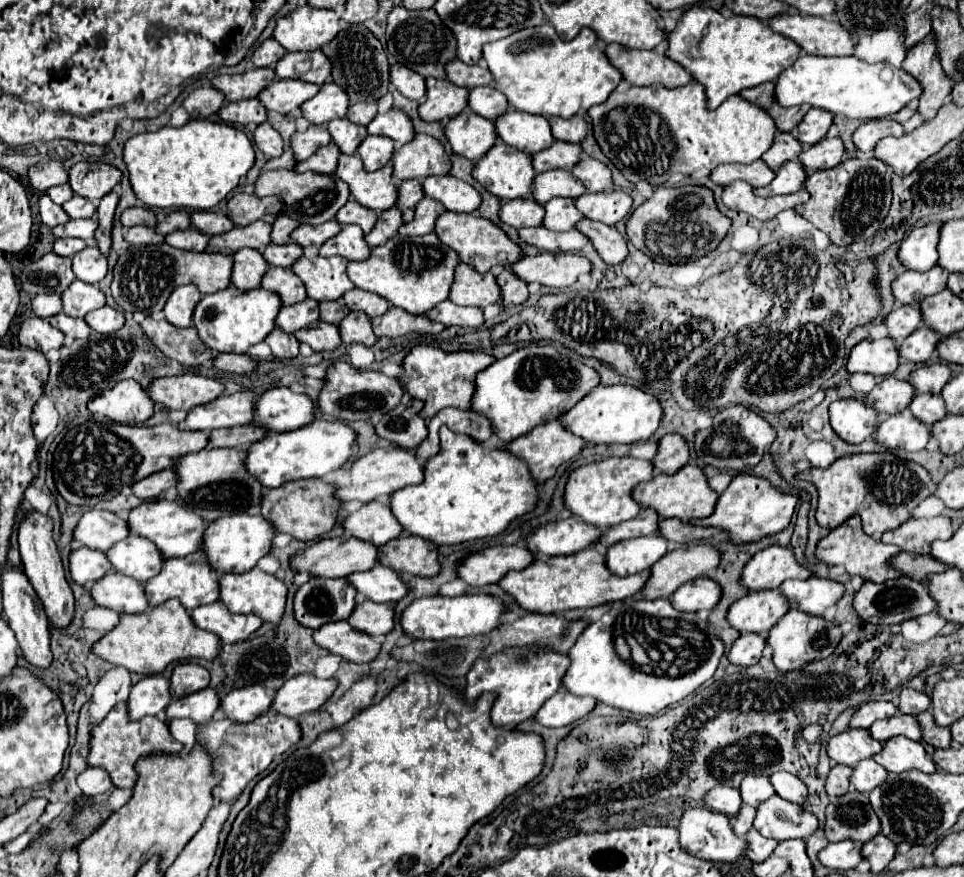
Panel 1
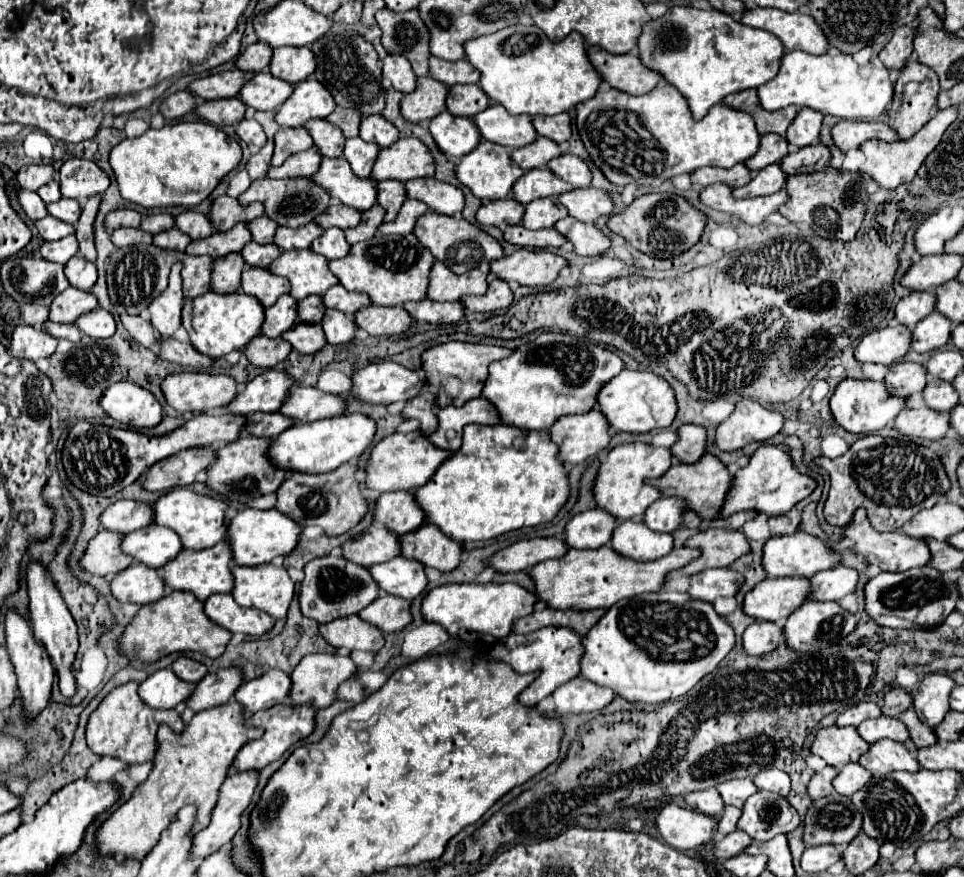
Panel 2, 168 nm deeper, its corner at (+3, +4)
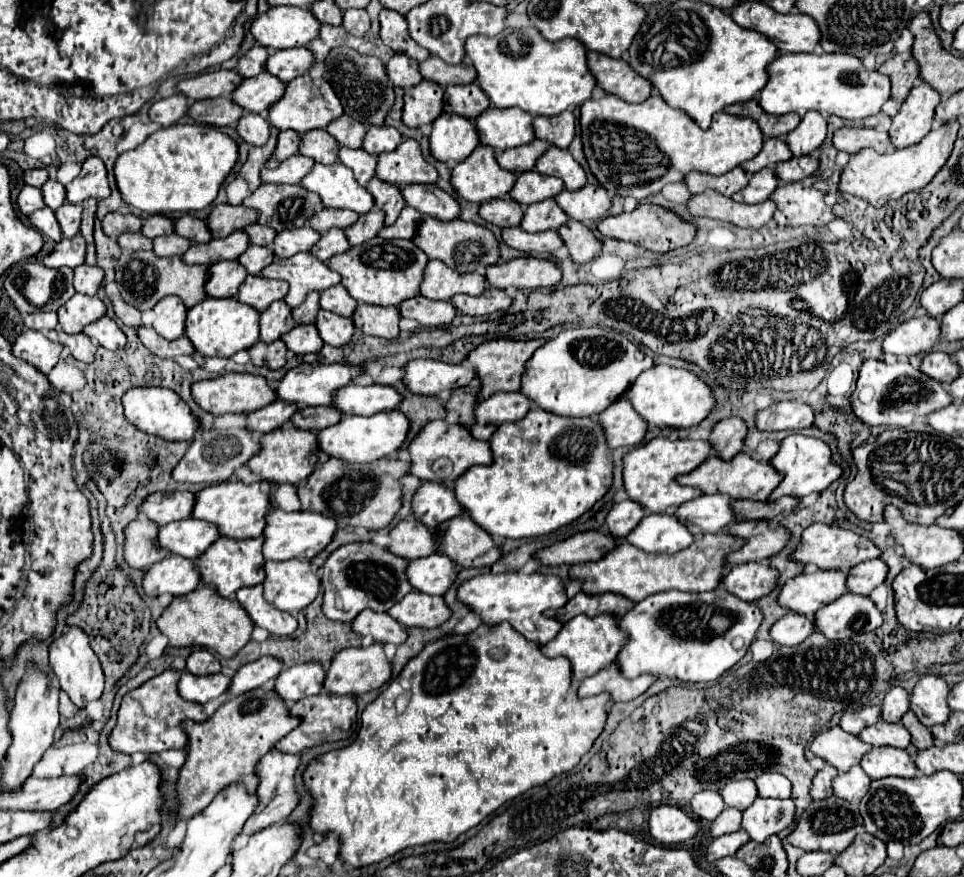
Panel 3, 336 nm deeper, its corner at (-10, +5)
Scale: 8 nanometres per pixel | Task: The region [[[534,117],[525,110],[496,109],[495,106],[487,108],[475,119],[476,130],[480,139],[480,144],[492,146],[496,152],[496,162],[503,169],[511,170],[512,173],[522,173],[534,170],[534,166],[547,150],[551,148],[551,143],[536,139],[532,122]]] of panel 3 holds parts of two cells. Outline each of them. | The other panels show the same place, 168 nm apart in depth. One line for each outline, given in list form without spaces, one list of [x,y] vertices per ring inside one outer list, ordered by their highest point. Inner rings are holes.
[[[495,106],[487,108],[480,116],[475,119],[476,130],[480,139],[480,144],[492,146],[496,154],[503,153],[511,148],[518,148],[536,139],[532,122],[534,117],[525,110],[512,109],[496,109]]]
[[[535,139],[518,148],[505,150],[496,155],[496,162],[503,169],[511,170],[512,173],[522,173],[534,170],[534,166],[547,150],[551,148],[551,143],[541,139]]]

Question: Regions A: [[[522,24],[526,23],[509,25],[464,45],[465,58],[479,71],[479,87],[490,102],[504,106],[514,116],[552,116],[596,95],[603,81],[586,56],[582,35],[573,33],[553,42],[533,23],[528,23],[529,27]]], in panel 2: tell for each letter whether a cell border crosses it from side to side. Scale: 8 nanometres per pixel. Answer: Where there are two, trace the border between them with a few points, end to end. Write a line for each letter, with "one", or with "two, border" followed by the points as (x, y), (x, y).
A: one

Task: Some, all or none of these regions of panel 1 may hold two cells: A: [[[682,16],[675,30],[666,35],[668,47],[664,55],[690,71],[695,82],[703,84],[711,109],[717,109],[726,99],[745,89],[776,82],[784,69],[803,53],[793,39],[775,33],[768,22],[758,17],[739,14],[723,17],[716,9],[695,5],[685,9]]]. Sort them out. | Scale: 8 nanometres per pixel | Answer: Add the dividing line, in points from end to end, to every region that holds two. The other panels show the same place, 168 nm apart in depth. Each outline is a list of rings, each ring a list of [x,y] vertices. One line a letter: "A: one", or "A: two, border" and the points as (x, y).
A: one

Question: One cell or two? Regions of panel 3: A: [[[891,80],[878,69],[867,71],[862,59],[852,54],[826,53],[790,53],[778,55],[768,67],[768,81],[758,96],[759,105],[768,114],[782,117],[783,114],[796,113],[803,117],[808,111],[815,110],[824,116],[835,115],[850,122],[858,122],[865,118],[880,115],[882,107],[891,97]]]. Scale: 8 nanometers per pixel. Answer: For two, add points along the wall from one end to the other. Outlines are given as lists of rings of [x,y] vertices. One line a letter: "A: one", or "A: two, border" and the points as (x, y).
A: one

